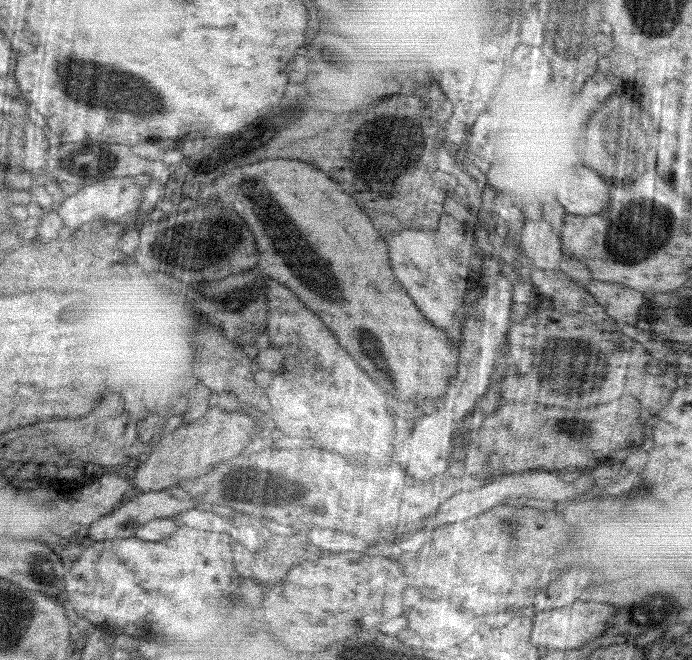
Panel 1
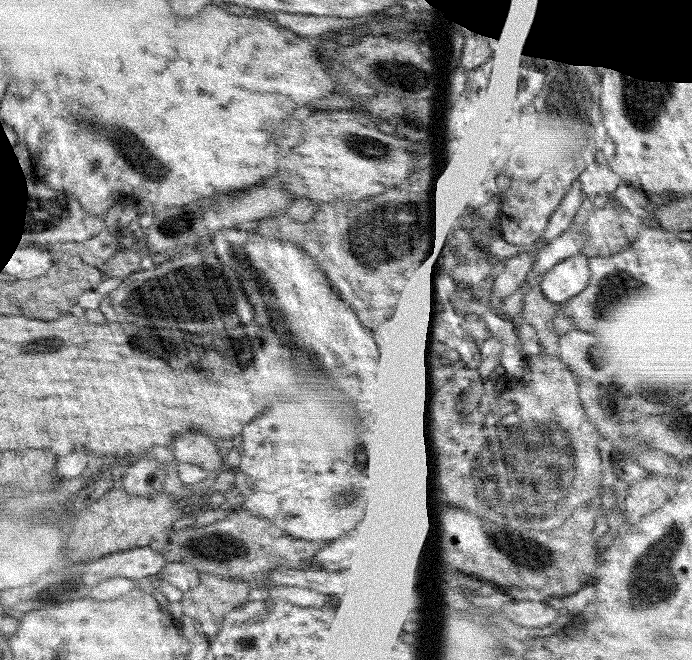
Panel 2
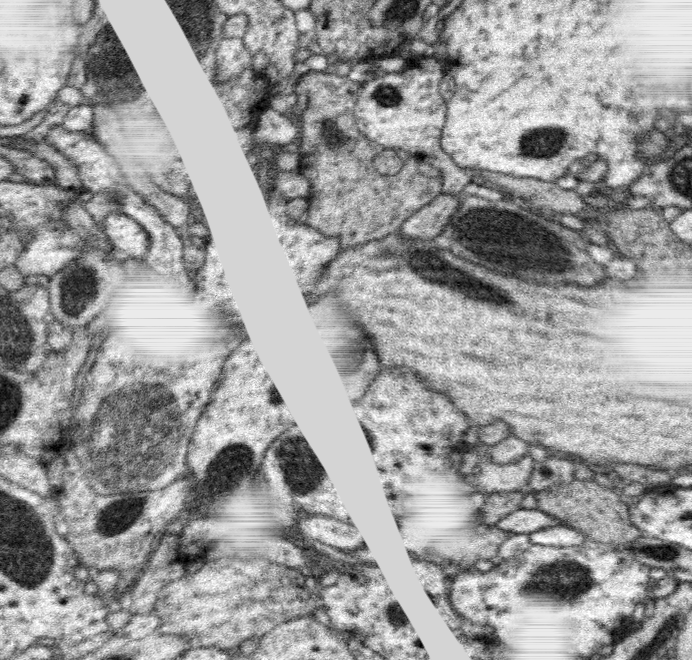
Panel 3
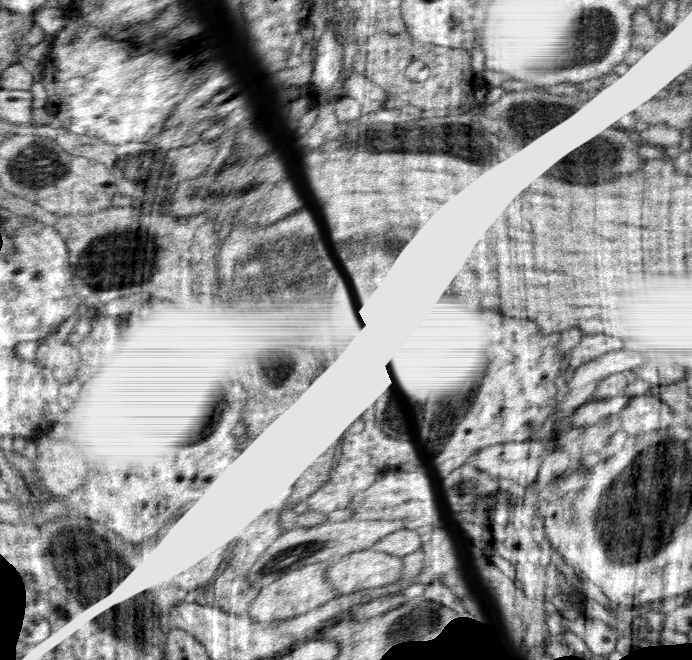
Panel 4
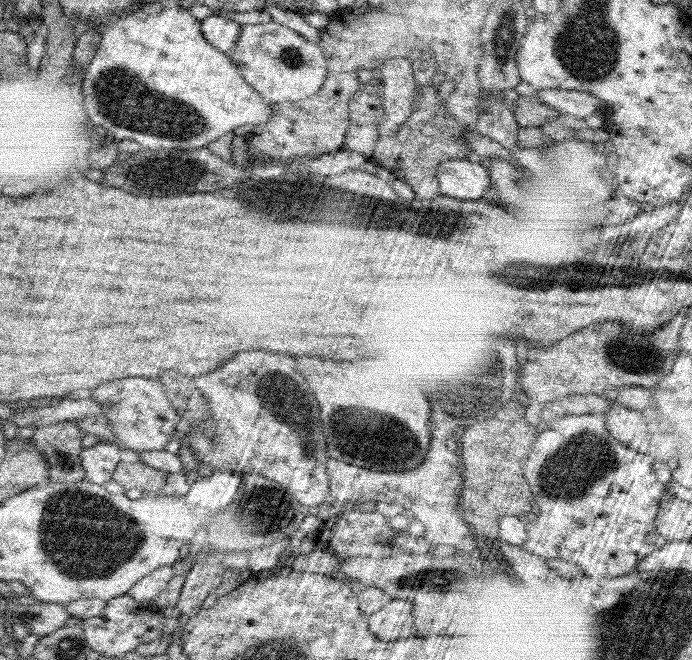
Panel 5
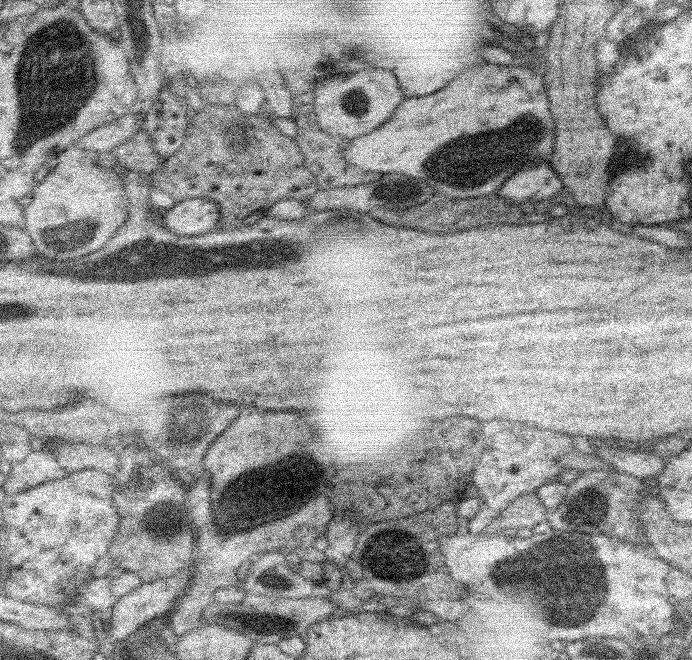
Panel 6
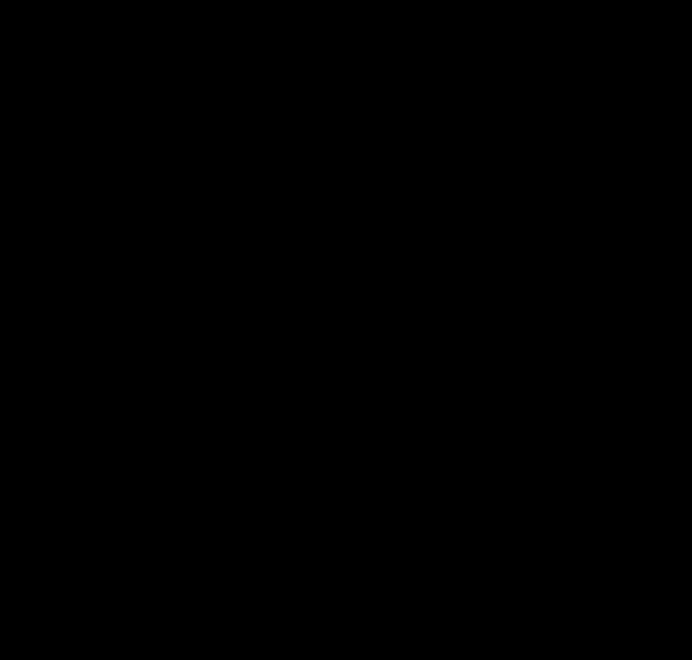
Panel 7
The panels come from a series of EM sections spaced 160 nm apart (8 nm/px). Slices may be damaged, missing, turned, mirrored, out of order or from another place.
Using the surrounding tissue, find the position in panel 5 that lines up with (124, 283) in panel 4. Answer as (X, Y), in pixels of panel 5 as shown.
(623, 365)

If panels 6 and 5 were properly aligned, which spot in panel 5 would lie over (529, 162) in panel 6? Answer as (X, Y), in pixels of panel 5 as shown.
(118, 124)

